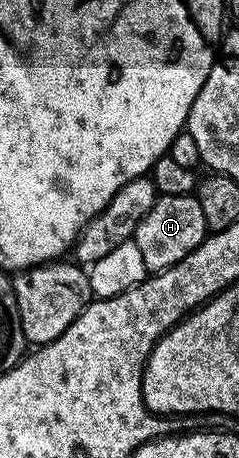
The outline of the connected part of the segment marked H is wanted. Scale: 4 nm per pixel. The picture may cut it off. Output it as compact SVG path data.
M196 195L158 196L155 207L143 215L139 227L135 227L132 240L143 254L143 263L150 274L161 273L179 263L191 251L195 251L207 236L203 210Z

